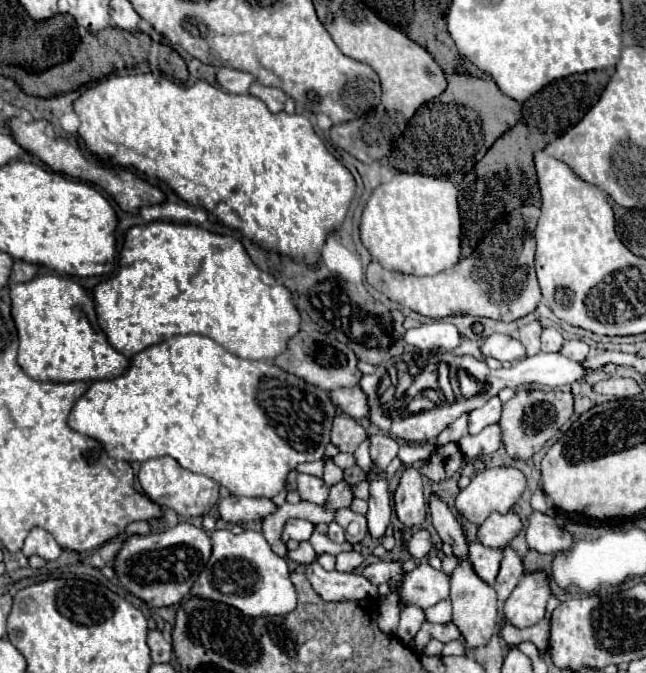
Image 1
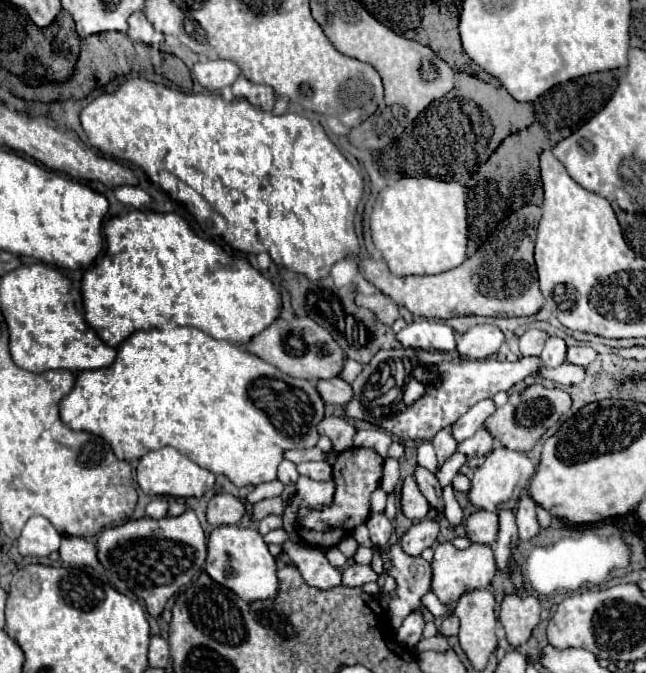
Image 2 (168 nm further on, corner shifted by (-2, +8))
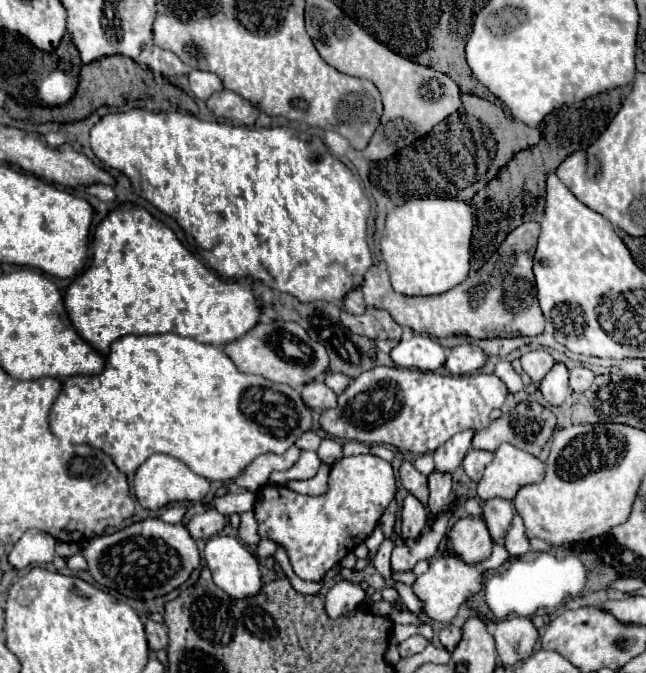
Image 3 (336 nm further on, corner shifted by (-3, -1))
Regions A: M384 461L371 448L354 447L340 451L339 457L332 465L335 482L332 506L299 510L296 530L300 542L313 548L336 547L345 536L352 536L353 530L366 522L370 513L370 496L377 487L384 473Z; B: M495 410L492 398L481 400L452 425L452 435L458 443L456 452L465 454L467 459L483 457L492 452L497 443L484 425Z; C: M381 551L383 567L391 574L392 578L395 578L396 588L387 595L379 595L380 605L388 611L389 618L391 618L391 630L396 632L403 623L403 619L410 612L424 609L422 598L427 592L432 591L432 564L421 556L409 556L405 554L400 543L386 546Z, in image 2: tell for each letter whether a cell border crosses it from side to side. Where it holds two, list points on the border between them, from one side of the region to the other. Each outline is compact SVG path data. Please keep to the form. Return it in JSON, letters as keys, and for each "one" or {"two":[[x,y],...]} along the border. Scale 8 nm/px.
{"A":"one","B":{"two":[[483,427],[473,435],[457,442]]},"C":"one"}

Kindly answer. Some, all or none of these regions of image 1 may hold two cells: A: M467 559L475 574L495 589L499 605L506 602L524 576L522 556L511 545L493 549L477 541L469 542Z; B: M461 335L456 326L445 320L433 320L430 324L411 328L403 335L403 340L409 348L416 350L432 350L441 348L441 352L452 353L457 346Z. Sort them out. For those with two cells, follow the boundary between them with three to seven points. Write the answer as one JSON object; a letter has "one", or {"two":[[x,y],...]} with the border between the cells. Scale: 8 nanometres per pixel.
{"A":{"two":[[502,549],[498,571],[492,586]]},"B":"one"}

